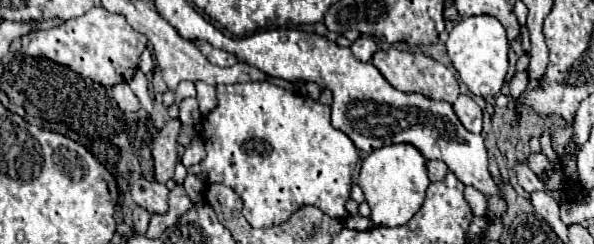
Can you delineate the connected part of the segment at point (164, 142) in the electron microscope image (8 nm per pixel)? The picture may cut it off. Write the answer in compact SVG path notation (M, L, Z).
M169 119L159 135L153 141L151 153L155 159L155 179L159 183L165 183L167 179L173 177L175 163L177 163L177 135L179 135L181 121L179 119Z

